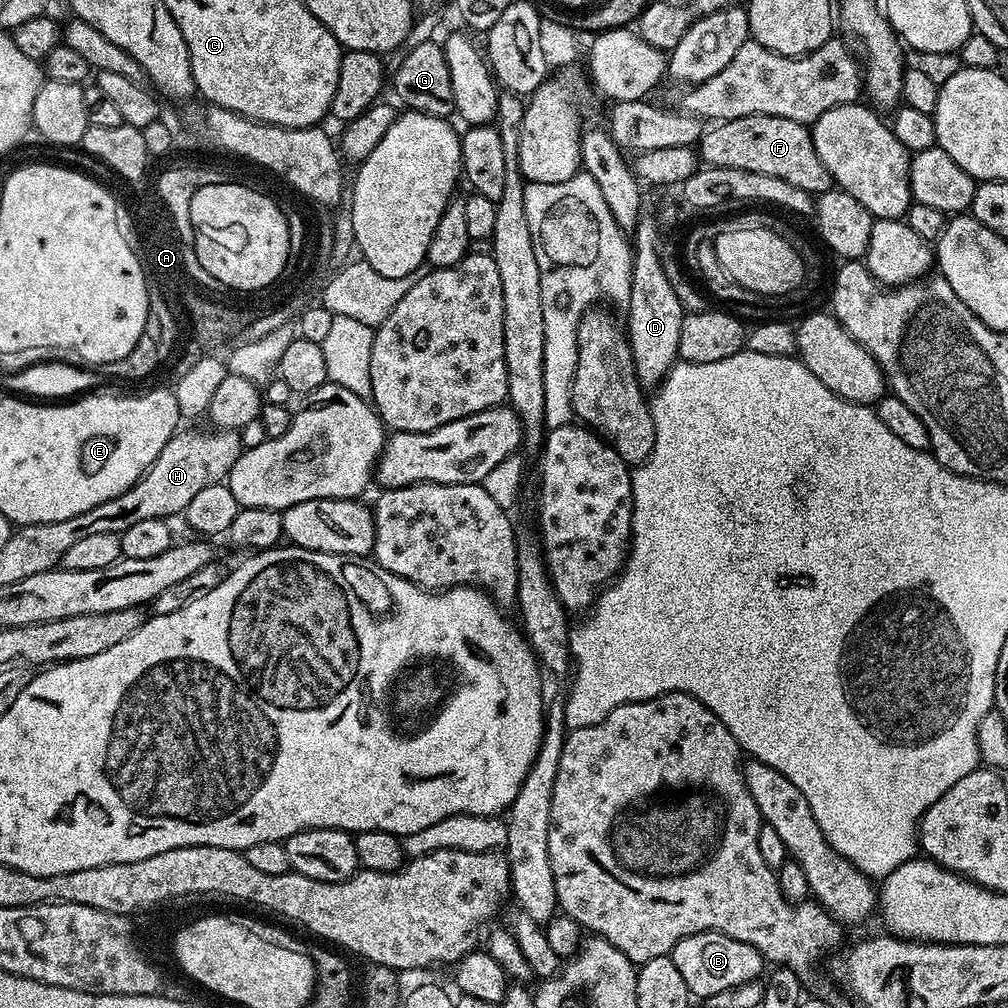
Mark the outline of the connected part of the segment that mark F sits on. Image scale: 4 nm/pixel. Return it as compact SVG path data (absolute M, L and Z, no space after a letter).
M743 116L717 123L701 136L698 156L705 165L713 168L730 166L738 170L754 170L754 174L770 174L770 178L782 178L790 182L790 186L798 186L798 190L813 194L828 192L834 187L830 170L823 165L814 148L809 125L790 118Z

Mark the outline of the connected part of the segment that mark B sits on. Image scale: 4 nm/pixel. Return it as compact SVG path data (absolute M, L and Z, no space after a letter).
M699 932L682 938L674 945L670 955L674 966L678 966L678 974L686 978L686 986L693 997L707 998L722 990L749 984L766 967L764 957L754 950L754 946L723 936L721 932Z

